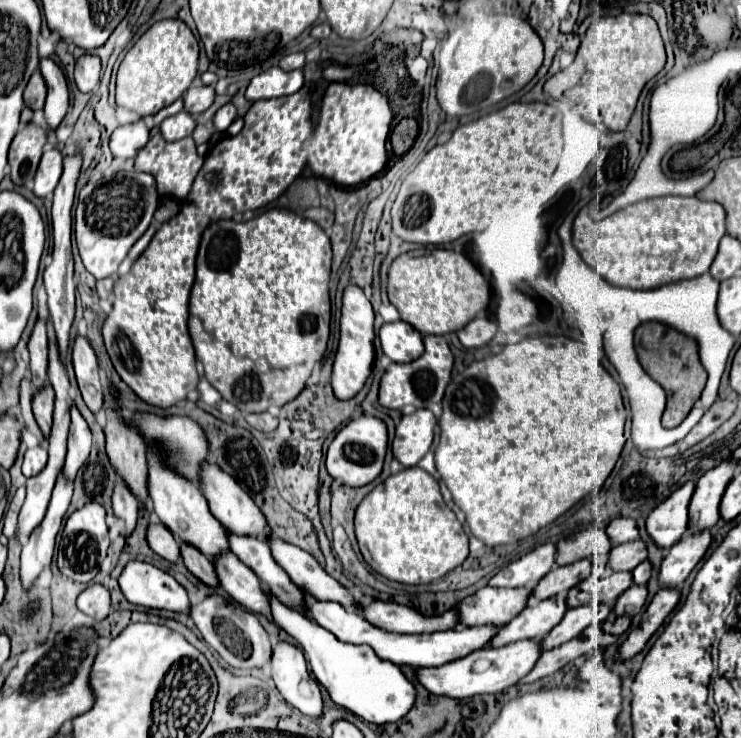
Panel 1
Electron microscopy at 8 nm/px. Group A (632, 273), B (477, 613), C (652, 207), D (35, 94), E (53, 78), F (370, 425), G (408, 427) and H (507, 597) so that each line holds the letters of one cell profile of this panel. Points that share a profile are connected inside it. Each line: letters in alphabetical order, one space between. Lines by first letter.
A C
B H
D
E
F
G

